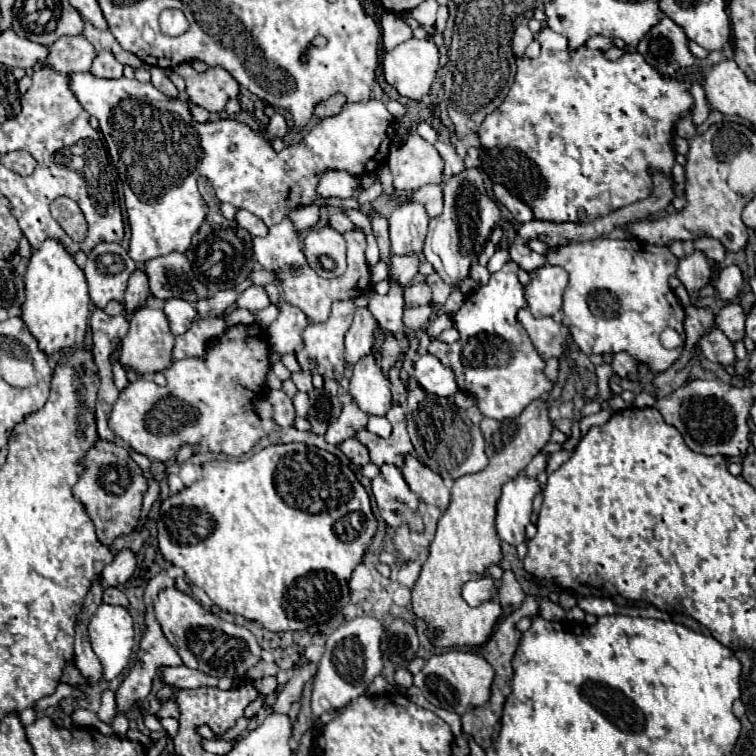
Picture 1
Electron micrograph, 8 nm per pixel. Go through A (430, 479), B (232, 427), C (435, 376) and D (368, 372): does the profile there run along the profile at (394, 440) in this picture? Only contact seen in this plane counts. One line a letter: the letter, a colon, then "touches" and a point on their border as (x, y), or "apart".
A: touches (404, 456)
B: apart
C: apart
D: touches (389, 408)

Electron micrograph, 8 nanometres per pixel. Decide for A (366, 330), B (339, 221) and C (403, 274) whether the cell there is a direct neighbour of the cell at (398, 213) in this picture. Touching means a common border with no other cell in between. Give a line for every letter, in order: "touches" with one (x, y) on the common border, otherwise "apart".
A: apart
B: apart
C: touches (407, 253)

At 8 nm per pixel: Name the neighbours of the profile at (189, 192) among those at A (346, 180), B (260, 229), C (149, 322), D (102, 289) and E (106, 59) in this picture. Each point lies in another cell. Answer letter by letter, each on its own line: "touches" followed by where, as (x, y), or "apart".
A: touches (331, 169)
B: touches (254, 215)
C: apart
D: touches (132, 259)
E: touches (104, 77)

